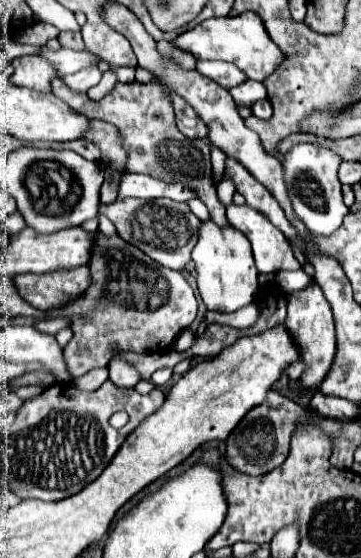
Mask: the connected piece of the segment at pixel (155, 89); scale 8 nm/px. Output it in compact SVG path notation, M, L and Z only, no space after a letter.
M58 77L52 83L52 93L60 97L64 103L68 103L74 111L86 115L88 119L102 119L102 121L114 123L120 129L124 147L130 151L126 171L144 173L154 179L182 181L184 185L188 185L188 189L198 193L198 197L208 207L212 221L216 225L220 227L228 225L224 205L218 199L216 185L212 181L210 141L208 139L188 139L178 131L176 121L174 121L170 93L160 83L156 83L154 79L148 83L138 83L138 81L116 83L114 89L106 97L102 97L100 101L92 101L84 93L70 91Z

